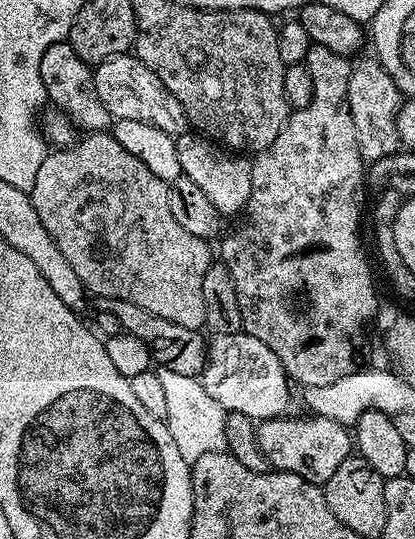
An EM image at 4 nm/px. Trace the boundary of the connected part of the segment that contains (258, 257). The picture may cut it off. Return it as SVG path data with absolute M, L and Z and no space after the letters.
M311 45L305 61L309 75L313 78L313 102L304 108L296 108L288 115L286 124L277 134L277 138L269 147L263 149L250 161L251 189L245 209L245 217L227 237L224 235L223 256L221 263L232 275L236 287L237 302L240 303L242 331L249 333L260 342L265 342L273 354L287 371L288 377L304 389L313 386L329 386L329 382L337 382L337 378L345 378L345 374L353 374L360 367L359 359L363 356L363 327L375 316L379 308L379 296L375 293L375 280L371 277L371 268L367 265L367 256L363 253L363 244L359 241L359 211L363 208L363 167L365 161L359 154L357 142L357 126L353 126L353 114L349 110L349 74L353 64L350 59L325 46Z

